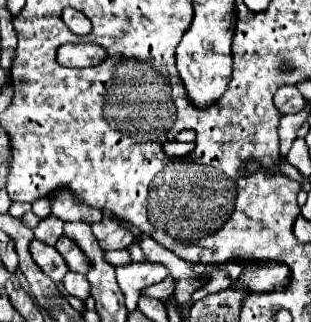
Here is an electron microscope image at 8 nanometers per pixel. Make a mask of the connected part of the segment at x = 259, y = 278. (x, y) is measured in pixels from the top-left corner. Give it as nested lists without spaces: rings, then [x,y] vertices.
[[[266,263],[264,267],[246,265],[242,277],[232,287],[246,287],[250,291],[276,291],[284,287],[284,279],[288,281],[288,267],[280,263]]]

